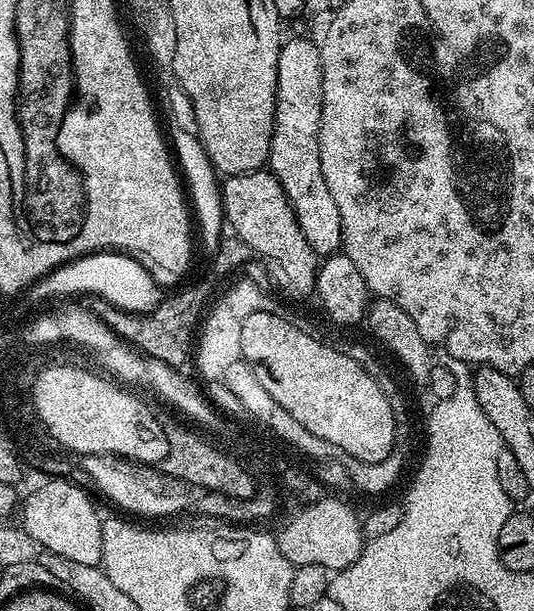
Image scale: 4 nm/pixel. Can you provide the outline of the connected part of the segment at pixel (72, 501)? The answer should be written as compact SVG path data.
M47 478L40 488L35 488L27 496L27 501L22 501L23 521L21 527L27 532L29 538L39 543L40 549L56 552L70 561L81 562L82 565L95 566L103 563L103 520L91 501L91 496L79 484L74 484L71 478Z

